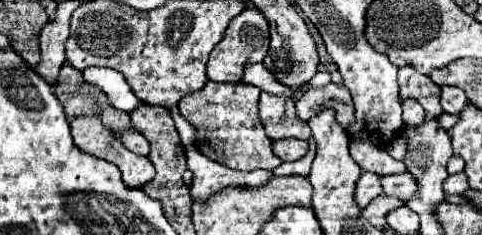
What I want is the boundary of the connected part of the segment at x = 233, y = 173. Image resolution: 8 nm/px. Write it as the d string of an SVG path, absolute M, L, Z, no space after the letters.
M187 146L187 166L191 166L193 170L193 184L191 184L193 200L205 200L205 196L229 184L231 186L243 186L243 184L259 186L273 176L273 172L267 172L267 170L253 170L253 172L231 170L219 162L209 160L195 146Z

